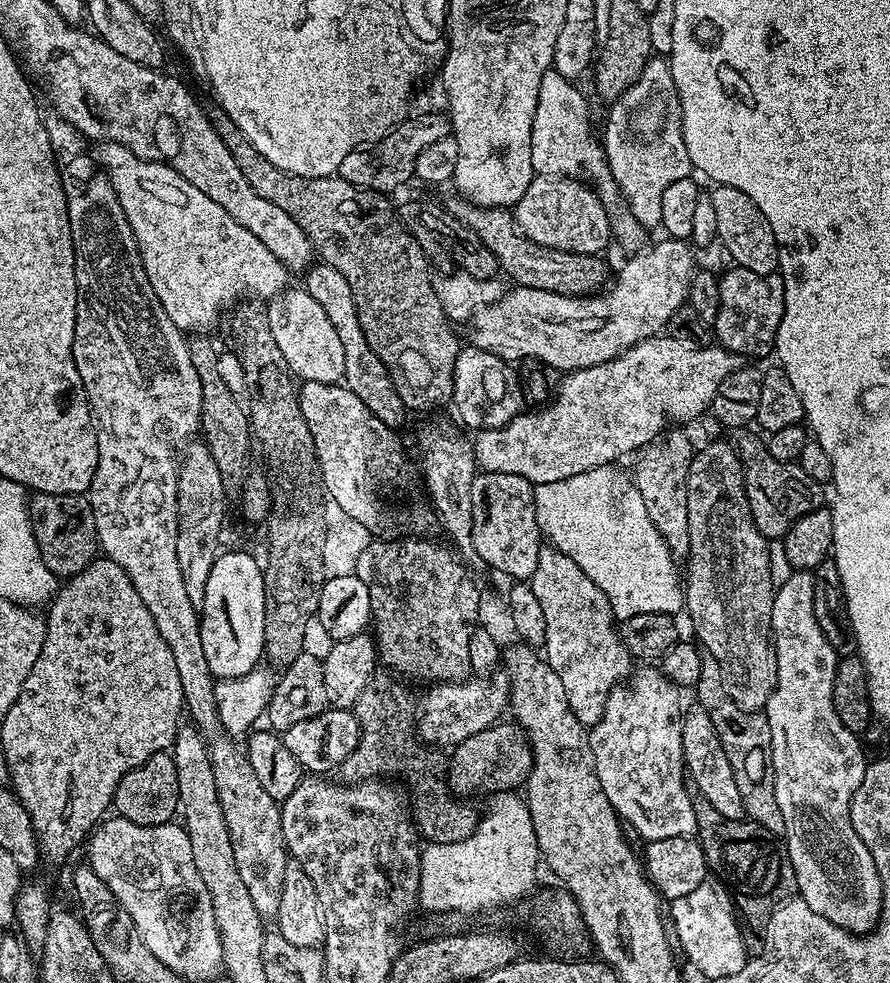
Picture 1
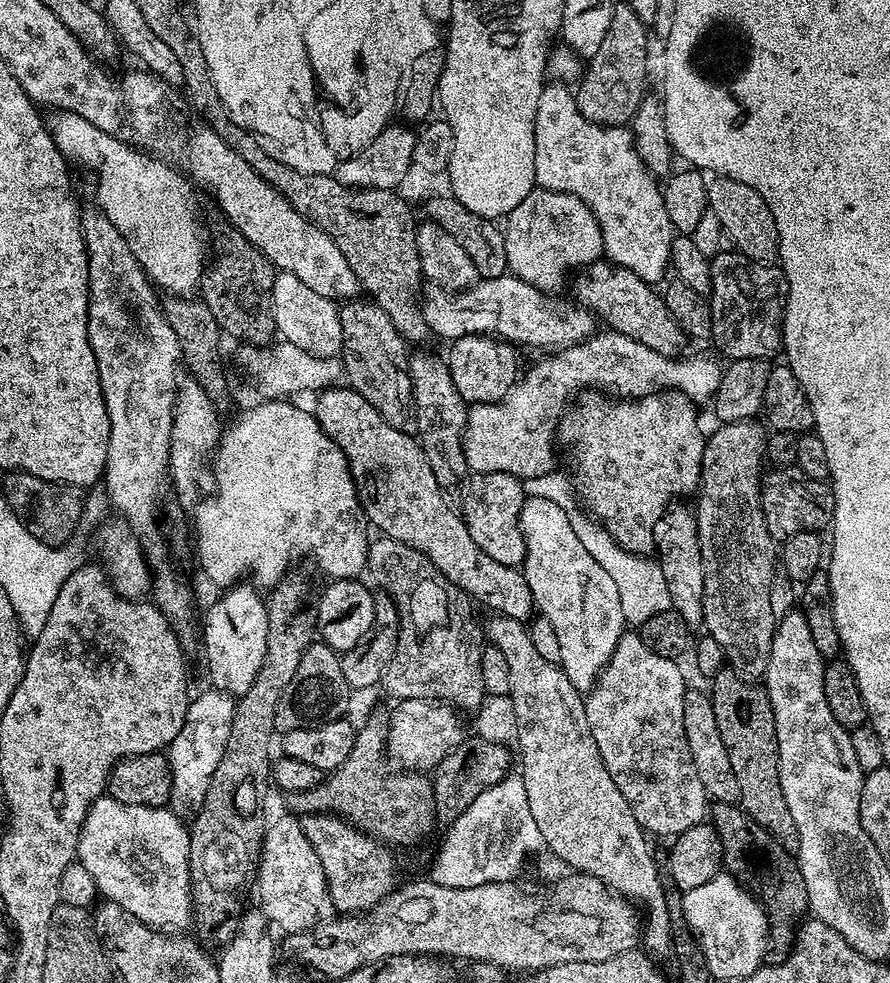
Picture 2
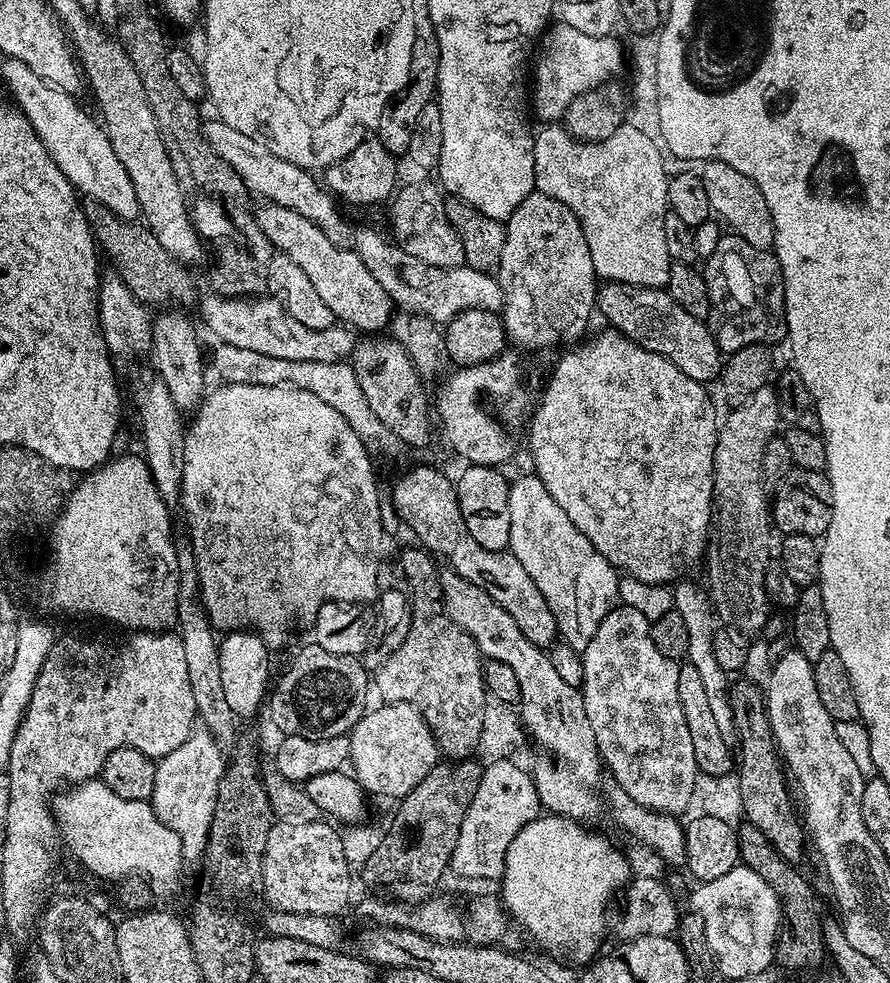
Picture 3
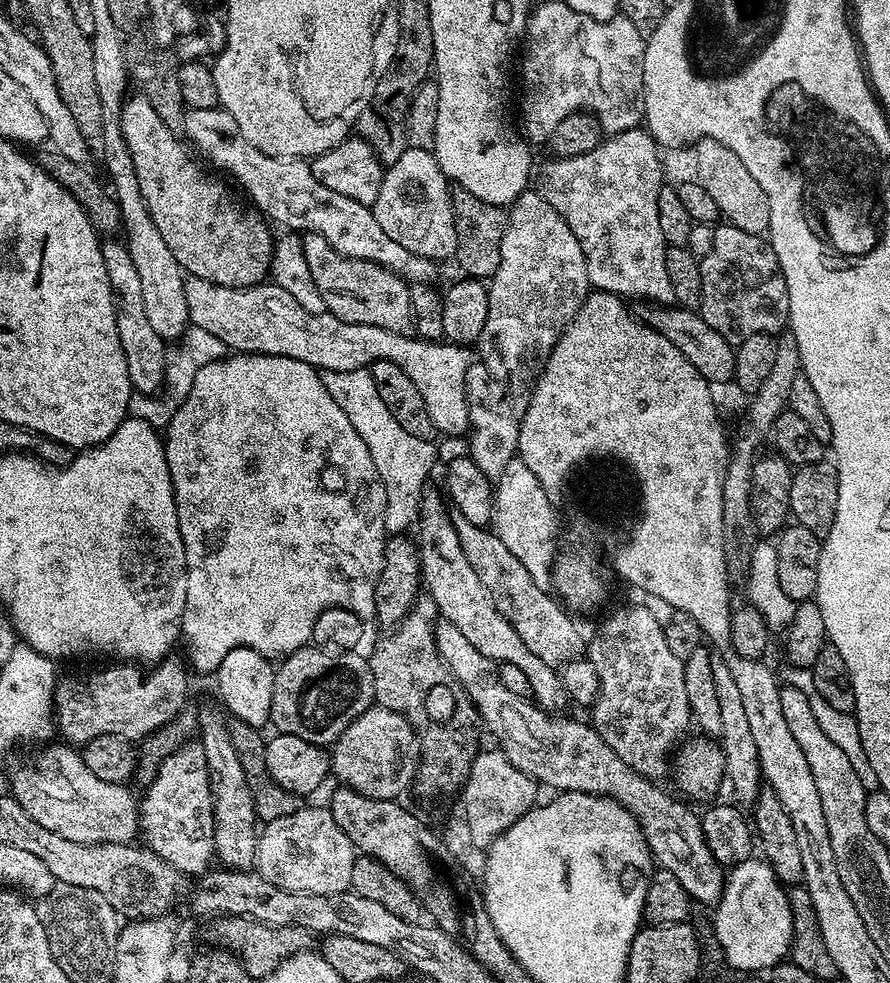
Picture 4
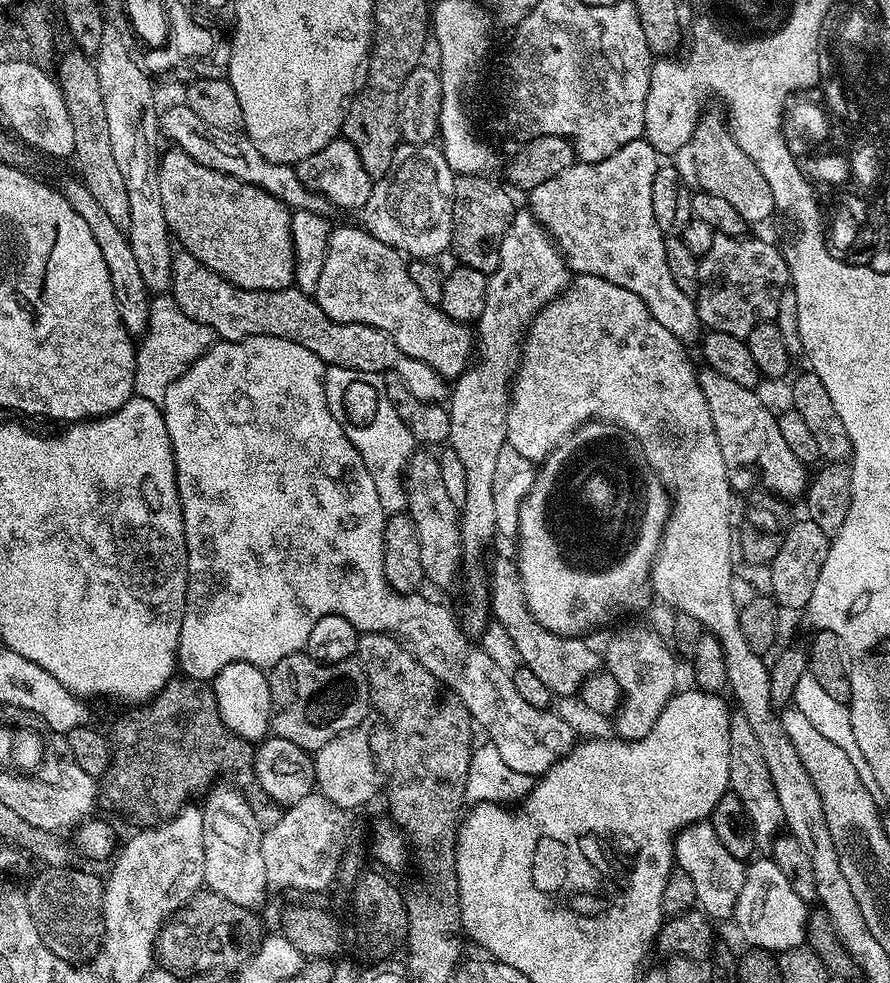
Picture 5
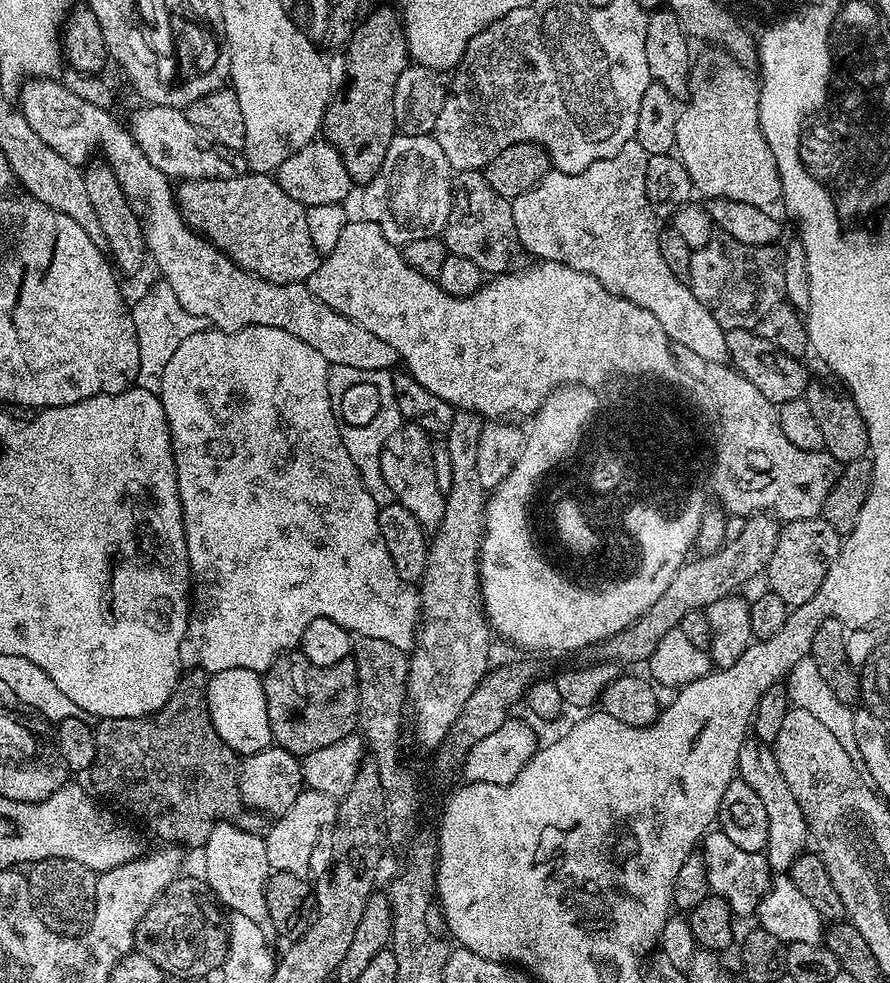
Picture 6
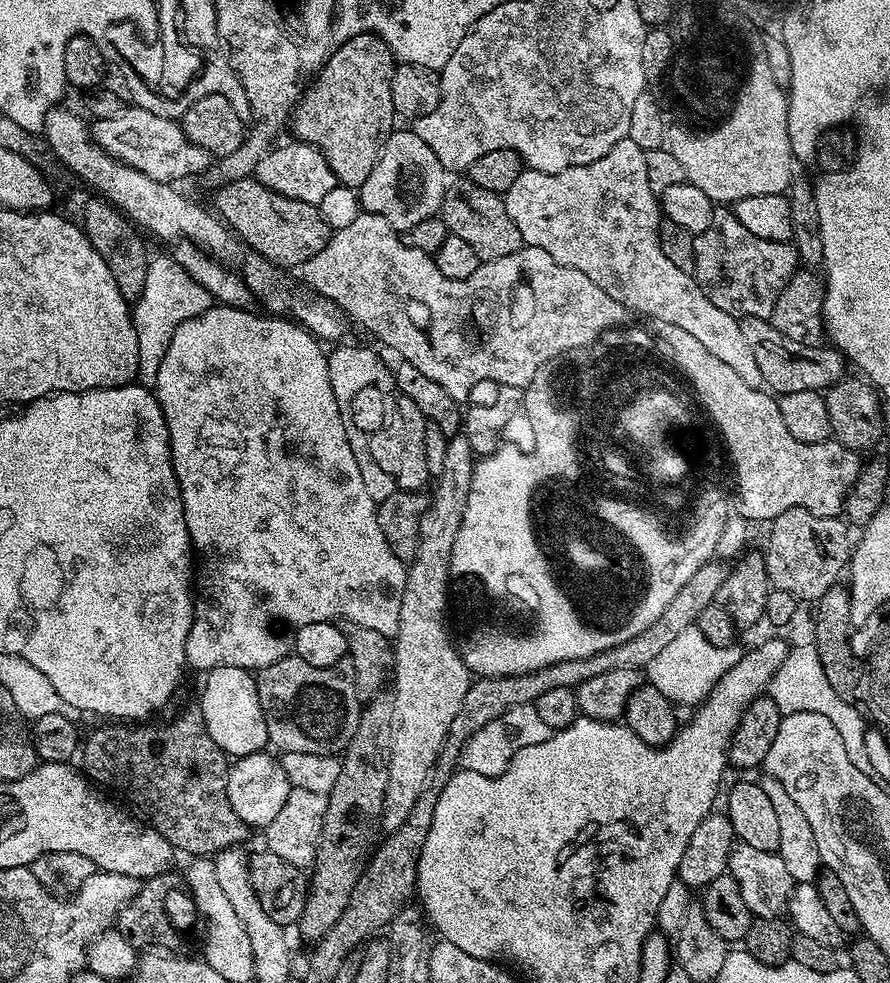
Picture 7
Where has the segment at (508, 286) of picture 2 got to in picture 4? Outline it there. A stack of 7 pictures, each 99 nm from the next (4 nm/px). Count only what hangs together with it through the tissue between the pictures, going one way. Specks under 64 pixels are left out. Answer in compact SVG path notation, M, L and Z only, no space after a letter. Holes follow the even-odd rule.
M188 108L182 121L182 132L201 157L204 155L214 167L229 172L244 187L245 194L253 200L251 203L273 225L281 224L281 229L297 234L313 232L324 236L326 242L330 242L330 246L334 246L343 256L389 268L405 282L432 284L435 281L437 261L422 258L406 250L406 246L398 246L398 242L389 238L382 231L382 226L378 226L378 218L374 218L369 205L354 202L354 198L346 198L322 186L322 182L314 178L308 160L284 160L280 156L266 154L258 150L258 146L246 142L246 138L242 138L242 130L238 130L238 122L234 122L225 108Z

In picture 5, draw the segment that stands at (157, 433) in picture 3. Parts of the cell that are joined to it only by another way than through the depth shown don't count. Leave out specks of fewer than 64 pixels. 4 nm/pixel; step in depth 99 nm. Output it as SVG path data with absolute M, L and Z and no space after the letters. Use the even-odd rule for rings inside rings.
M71 178L62 185L62 193L66 202L78 210L78 215L90 226L90 234L94 234L94 242L102 249L102 259L106 262L106 270L110 270L110 286L114 286L114 302L118 306L118 314L122 318L124 328L133 338L140 338L147 330L150 293L146 282L142 282L142 274L138 271L138 261L134 258L134 250L130 250L127 233L115 225L114 221L102 210L102 205L90 195L90 190L78 178Z

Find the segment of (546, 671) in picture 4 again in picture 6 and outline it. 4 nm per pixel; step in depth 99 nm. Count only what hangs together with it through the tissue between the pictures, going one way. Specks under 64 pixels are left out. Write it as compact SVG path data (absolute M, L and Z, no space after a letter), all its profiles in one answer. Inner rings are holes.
M405 423L399 429L398 440L399 436L400 449L397 450L396 456L389 455L384 460L382 478L386 478L390 490L394 490L395 503L410 510L410 514L414 514L414 518L418 518L418 522L426 530L435 530L439 528L446 510L446 502L444 501L446 493L438 490L436 485L434 454L432 453L433 437L426 430L419 428L418 425L410 423Z

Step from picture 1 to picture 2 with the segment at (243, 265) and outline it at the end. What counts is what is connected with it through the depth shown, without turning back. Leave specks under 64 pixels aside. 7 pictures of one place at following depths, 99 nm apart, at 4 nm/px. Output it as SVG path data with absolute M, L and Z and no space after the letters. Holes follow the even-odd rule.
M60 110L54 116L50 120L50 131L58 150L65 160L73 165L81 164L96 175L95 207L101 208L106 218L114 222L118 234L126 238L149 280L157 289L165 288L172 296L191 293L188 291L191 288L193 291L204 275L206 240L200 237L189 181L171 163L137 150L121 137L106 134L106 130L98 130L98 126L78 114Z

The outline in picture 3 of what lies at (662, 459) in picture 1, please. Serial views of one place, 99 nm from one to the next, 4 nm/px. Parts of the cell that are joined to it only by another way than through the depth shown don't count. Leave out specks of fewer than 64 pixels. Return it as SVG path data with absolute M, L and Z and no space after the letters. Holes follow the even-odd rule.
M682 580L675 585L677 588L673 587L671 589L671 594L674 610L678 614L682 614L682 622L686 626L686 635L688 635L690 641L686 660L687 663L694 665L698 674L702 677L702 683L706 686L706 695L714 719L716 719L718 731L722 733L722 738L732 742L737 739L737 735L734 710L730 706L730 698L728 697L730 674L718 664L718 658L714 658L714 638L718 631L716 609L713 608L712 597L708 595L703 583L695 584L692 580Z

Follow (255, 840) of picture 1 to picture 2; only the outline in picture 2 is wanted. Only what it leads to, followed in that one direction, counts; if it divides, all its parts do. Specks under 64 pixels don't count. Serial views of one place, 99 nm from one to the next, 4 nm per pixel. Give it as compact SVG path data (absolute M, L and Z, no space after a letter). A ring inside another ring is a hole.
M89 206L89 208L85 207L81 211L80 229L82 230L82 238L84 239L86 254L88 255L88 341L90 342L90 350L94 354L94 362L98 368L98 382L102 386L102 398L106 404L106 414L110 420L110 442L106 450L106 466L104 467L104 475L102 477L102 489L104 488L105 494L108 495L109 502L125 516L121 517L126 521L131 535L138 541L138 547L143 552L144 558L148 562L148 567L152 571L151 603L155 604L156 609L172 623L173 628L183 630L183 628L189 626L189 621L192 618L192 594L184 586L183 582L180 581L179 574L172 572L172 564L168 561L170 544L166 536L160 533L160 520L162 524L160 487L166 484L166 477L169 475L168 451L170 450L170 430L172 429L172 407L176 404L176 390L178 387L178 375L176 376L176 371L181 371L182 368L178 338L174 334L174 330L170 330L170 322L164 317L161 301L159 299L156 301L156 295L158 295L157 289L134 258L134 254L130 250L126 238L122 238L122 234L118 234L118 229L114 227L114 222L110 222L110 218L106 218L106 214L101 208Z

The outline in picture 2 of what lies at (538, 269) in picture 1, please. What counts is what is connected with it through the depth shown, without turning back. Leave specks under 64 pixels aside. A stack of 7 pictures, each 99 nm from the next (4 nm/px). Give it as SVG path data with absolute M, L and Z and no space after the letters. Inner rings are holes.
M601 258L592 264L585 264L575 276L576 281L572 284L572 292L576 295L575 303L592 313L601 325L611 331L626 334L642 342L642 346L658 350L663 356L676 356L681 351L680 343L685 343L686 337L678 322L674 322L663 295L653 285L638 278L634 270L626 270Z

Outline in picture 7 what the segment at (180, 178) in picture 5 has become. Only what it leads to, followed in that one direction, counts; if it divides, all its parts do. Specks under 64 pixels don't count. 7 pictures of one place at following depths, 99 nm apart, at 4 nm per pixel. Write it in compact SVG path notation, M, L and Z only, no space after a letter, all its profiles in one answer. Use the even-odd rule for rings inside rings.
M255 178L229 180L220 186L216 192L216 208L224 223L251 251L262 254L262 258L281 270L299 269L326 246L330 235L329 226L317 205L298 198L286 198L262 186Z

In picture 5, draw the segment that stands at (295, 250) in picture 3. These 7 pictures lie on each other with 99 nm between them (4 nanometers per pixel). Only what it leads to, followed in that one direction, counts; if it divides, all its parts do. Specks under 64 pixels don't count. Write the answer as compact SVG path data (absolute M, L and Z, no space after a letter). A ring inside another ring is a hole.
M362 226L333 227L329 231L326 262L322 262L322 275L318 277L314 299L316 305L334 322L365 324L388 332L402 350L402 354L410 354L410 358L426 362L426 366L433 368L440 376L461 376L470 363L470 357L474 352L474 336L469 325L451 320L439 306L426 302L426 298L422 298L422 290L414 286L414 278L410 278L405 257L395 248L386 246L386 242L378 242L378 238L374 238Z

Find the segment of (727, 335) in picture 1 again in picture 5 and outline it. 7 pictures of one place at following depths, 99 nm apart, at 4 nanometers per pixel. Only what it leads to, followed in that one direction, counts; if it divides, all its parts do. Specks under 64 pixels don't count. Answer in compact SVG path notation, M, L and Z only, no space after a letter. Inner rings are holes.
M718 236L707 254L699 259L699 290L694 299L701 325L709 331L745 339L754 326L775 319L778 302L789 280L788 263L785 262L783 251L778 246L776 248L770 242L750 236L739 238Z

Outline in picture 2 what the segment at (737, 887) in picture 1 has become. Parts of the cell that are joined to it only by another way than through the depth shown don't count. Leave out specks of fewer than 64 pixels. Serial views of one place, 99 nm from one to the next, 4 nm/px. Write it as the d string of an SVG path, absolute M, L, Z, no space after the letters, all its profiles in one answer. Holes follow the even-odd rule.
M713 803L710 823L722 842L723 871L736 877L743 885L751 885L764 905L764 912L768 915L766 960L770 964L780 964L788 958L797 927L809 911L806 882L802 878L800 865L793 853L787 852L766 829L758 826L758 822L754 822L754 818L747 816L744 809L736 804Z

